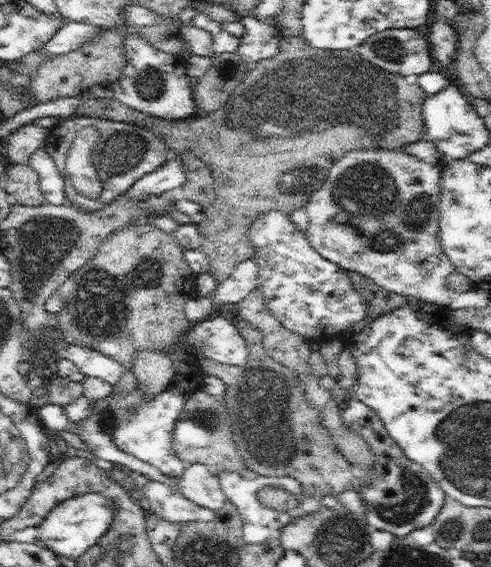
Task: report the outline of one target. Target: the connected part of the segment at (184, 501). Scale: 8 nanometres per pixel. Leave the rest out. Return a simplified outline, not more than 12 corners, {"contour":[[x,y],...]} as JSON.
{"contour":[[149,479],[150,512],[171,522],[211,522],[216,511]]}

